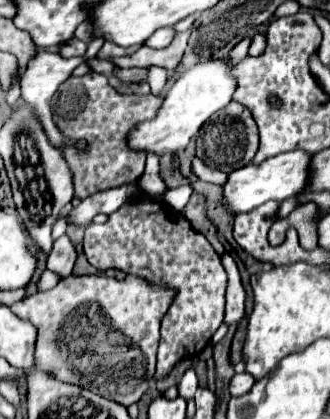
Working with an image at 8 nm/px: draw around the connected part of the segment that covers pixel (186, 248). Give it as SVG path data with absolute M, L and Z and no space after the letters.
M143 190L113 212L105 224L91 224L85 230L83 252L89 264L99 270L117 268L143 278L151 286L177 290L161 320L155 380L163 380L179 360L199 354L223 324L227 274L219 254L203 234L193 230L181 212L161 200L149 198Z

